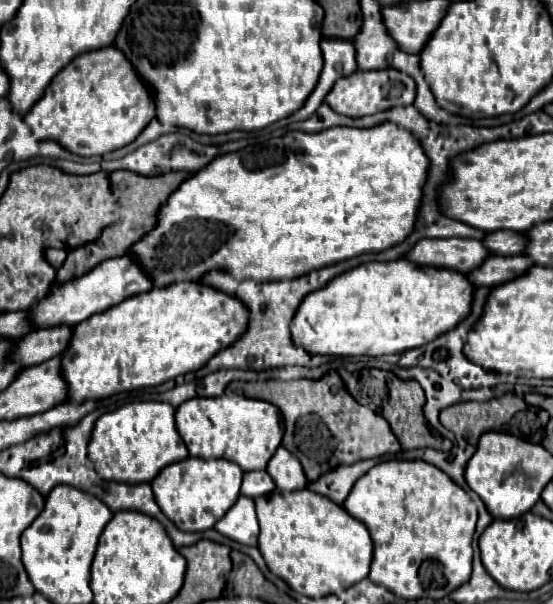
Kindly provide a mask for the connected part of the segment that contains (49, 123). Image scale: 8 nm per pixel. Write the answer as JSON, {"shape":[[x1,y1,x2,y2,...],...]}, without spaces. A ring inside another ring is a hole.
{"shape":[[107,46,95,54,73,58,47,86,43,98,25,114,25,124,37,140,55,140,77,156,103,156,133,142,155,118,151,92,135,78,119,50]]}

